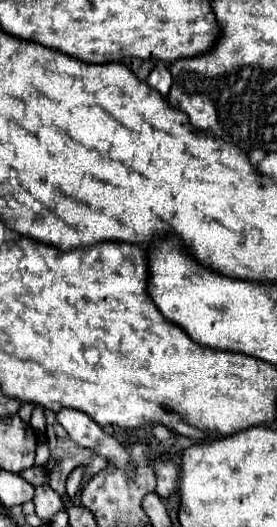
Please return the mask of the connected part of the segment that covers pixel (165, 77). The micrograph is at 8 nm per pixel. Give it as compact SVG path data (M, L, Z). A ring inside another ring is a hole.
M158 63L158 65L152 69L152 73L148 75L146 83L148 83L150 87L154 87L162 97L166 97L168 91L170 91L170 85L172 85L172 75L170 75L170 71L168 71L166 65Z

